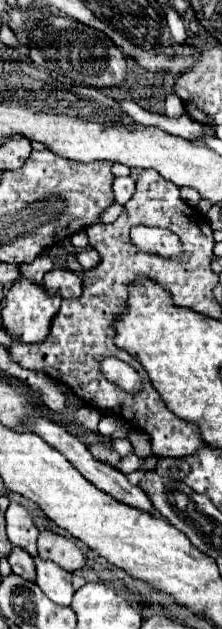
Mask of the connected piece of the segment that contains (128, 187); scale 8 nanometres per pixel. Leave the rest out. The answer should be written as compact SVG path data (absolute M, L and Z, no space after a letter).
M128 176L128 178L116 178L116 180L114 180L114 186L112 186L114 196L116 196L116 202L126 204L126 202L132 198L134 188L136 188L136 184L134 184L134 180L132 180L130 176Z

